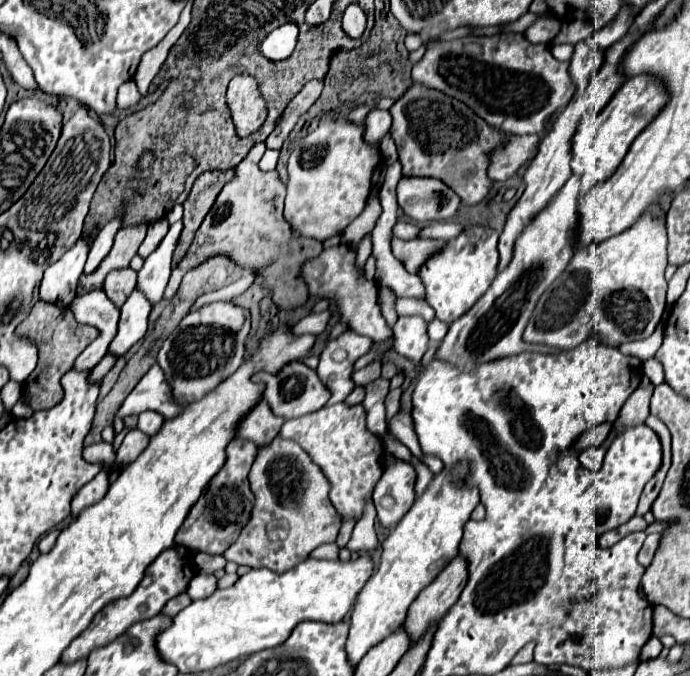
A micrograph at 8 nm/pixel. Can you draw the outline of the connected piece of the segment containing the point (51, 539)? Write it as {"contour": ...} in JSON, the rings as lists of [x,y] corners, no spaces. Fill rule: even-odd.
{"contour":[[[55,528],[55,530],[51,530],[49,534],[45,534],[45,536],[41,538],[41,542],[39,542],[39,552],[41,552],[41,554],[45,554],[45,552],[49,552],[49,550],[53,548],[53,544],[55,544],[55,540],[57,540],[57,536],[59,536],[59,528]]]}

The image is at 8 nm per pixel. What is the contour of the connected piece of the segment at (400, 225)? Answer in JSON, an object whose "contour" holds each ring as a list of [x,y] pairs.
{"contour":[[[398,220],[393,227],[393,235],[403,240],[411,240],[418,237],[420,229],[411,222]]]}

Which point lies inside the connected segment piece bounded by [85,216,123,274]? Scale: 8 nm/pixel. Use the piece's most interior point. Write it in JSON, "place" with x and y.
{"place":[102,244]}

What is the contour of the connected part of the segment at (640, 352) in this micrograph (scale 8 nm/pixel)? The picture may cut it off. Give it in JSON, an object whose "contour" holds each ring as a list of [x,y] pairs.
{"contour":[[[659,323],[655,331],[649,338],[645,340],[637,340],[637,342],[627,342],[627,344],[621,344],[619,350],[623,354],[629,354],[629,356],[637,356],[639,360],[649,360],[651,356],[655,356],[655,352],[659,350],[664,338],[664,323]]]}

